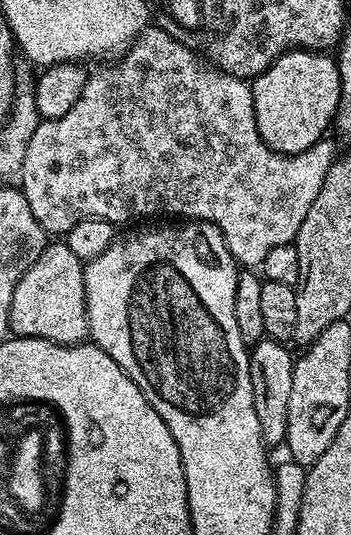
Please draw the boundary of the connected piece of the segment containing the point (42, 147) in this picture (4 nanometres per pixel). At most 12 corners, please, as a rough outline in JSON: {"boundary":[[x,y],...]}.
{"boundary":[[156,23],[27,143],[46,234],[170,213],[294,244],[329,139]]}

